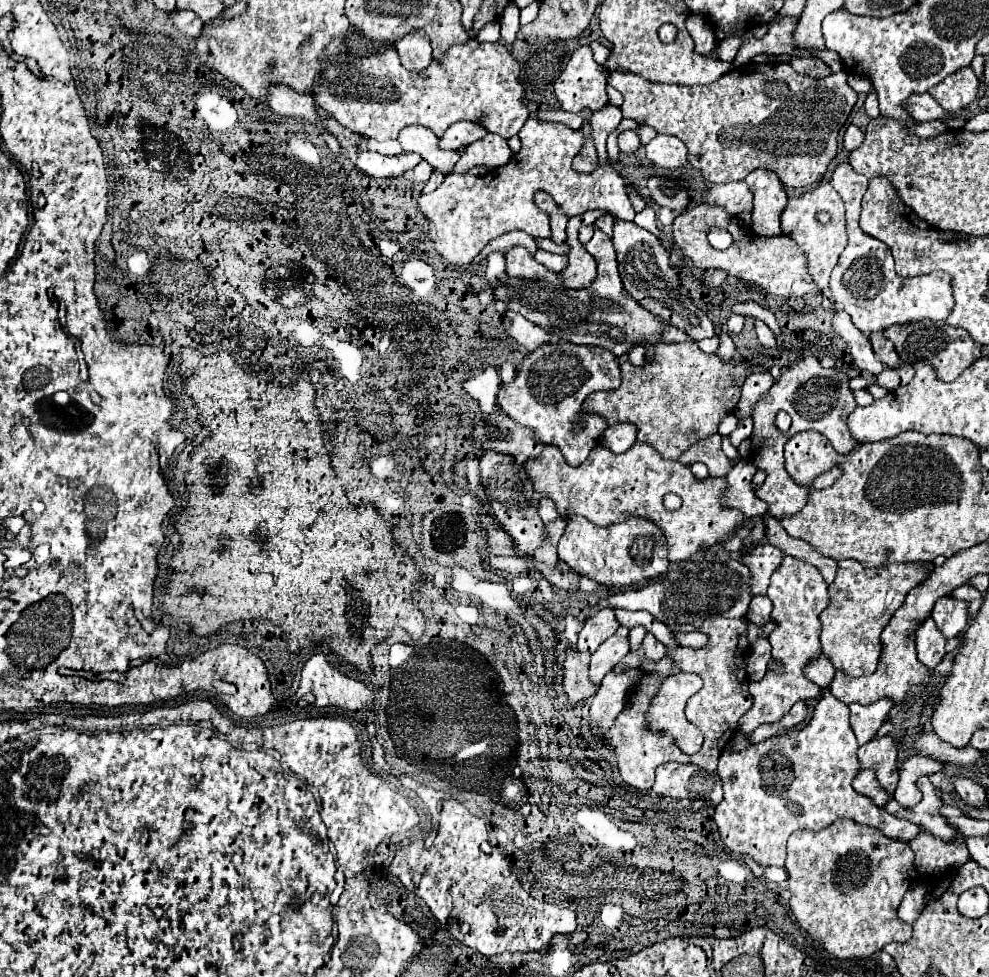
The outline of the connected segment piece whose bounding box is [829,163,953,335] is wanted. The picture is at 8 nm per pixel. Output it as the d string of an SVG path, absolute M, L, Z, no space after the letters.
M839 163L831 175L835 191L839 191L841 199L845 201L845 221L847 221L847 247L839 257L839 263L831 271L829 291L833 301L849 313L853 325L863 333L883 331L891 325L913 323L921 319L947 319L953 309L953 295L951 295L951 279L943 271L933 271L921 277L899 277L895 273L893 257L889 247L877 239L871 239L859 229L859 213L861 213L861 199L867 191L867 177L853 171L849 163Z

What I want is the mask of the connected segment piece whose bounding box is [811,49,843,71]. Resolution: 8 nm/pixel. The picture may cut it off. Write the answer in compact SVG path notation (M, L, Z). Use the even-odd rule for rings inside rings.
M811 51L813 57L819 57L823 63L827 63L831 67L831 71L843 71L843 63L841 63L841 57L835 53L835 51Z

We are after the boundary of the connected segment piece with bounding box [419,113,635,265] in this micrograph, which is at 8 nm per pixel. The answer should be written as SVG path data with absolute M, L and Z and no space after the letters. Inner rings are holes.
M531 113L517 135L521 139L521 151L513 155L507 165L491 169L483 177L449 173L433 193L421 195L419 207L435 229L435 249L437 253L445 255L449 263L469 265L491 239L509 231L525 231L531 237L551 239L549 215L537 209L533 201L535 191L549 193L569 217L591 209L607 209L607 213L611 213L615 219L633 221L635 211L625 193L625 181L611 165L599 167L591 173L573 171L571 161L585 143L581 131L573 131L563 123L541 121ZM457 209L465 219L457 219Z

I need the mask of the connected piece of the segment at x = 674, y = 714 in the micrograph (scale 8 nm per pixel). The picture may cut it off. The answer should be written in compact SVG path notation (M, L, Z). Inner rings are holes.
M677 673L673 677L667 677L663 681L663 685L659 687L659 693L653 697L653 703L647 711L647 725L653 729L653 731L669 731L677 745L685 751L685 753L697 753L701 749L701 743L703 743L703 735L701 731L691 725L687 719L685 719L685 705L687 705L687 699L691 695L695 695L699 689L703 687L703 679L697 675L697 673Z

